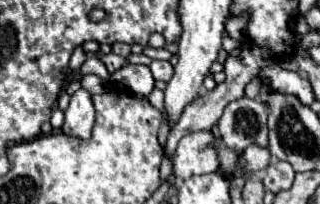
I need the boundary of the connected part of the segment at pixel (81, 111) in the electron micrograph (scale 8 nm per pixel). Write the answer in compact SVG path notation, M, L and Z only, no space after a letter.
M79 89L71 97L69 107L65 109L65 125L61 131L67 137L89 139L93 123L95 123L95 109L91 103L91 95L85 89Z

